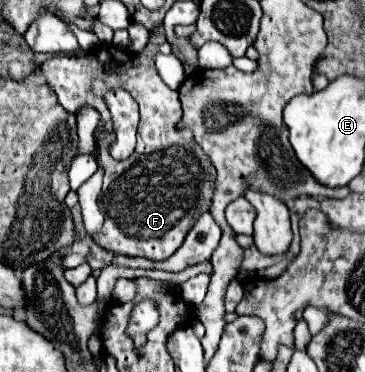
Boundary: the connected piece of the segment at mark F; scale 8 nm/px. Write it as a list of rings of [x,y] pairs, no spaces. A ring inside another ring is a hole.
[[[150,33],[148,45],[138,55],[126,53],[112,43],[100,43],[82,59],[54,57],[40,65],[66,111],[76,115],[82,106],[90,105],[101,115],[98,125],[104,125],[111,133],[96,141],[96,161],[104,169],[104,183],[98,195],[104,225],[92,235],[92,239],[102,249],[128,257],[154,259],[156,255],[172,255],[182,245],[198,217],[210,211],[214,195],[216,169],[210,163],[210,157],[206,157],[202,147],[194,141],[190,129],[176,127],[182,119],[178,91],[172,91],[162,83],[154,67],[154,57],[162,43],[166,43],[166,35]],[[114,88],[126,89],[136,99],[142,117],[136,149],[124,161],[112,159],[109,151],[115,135],[104,93]]]

